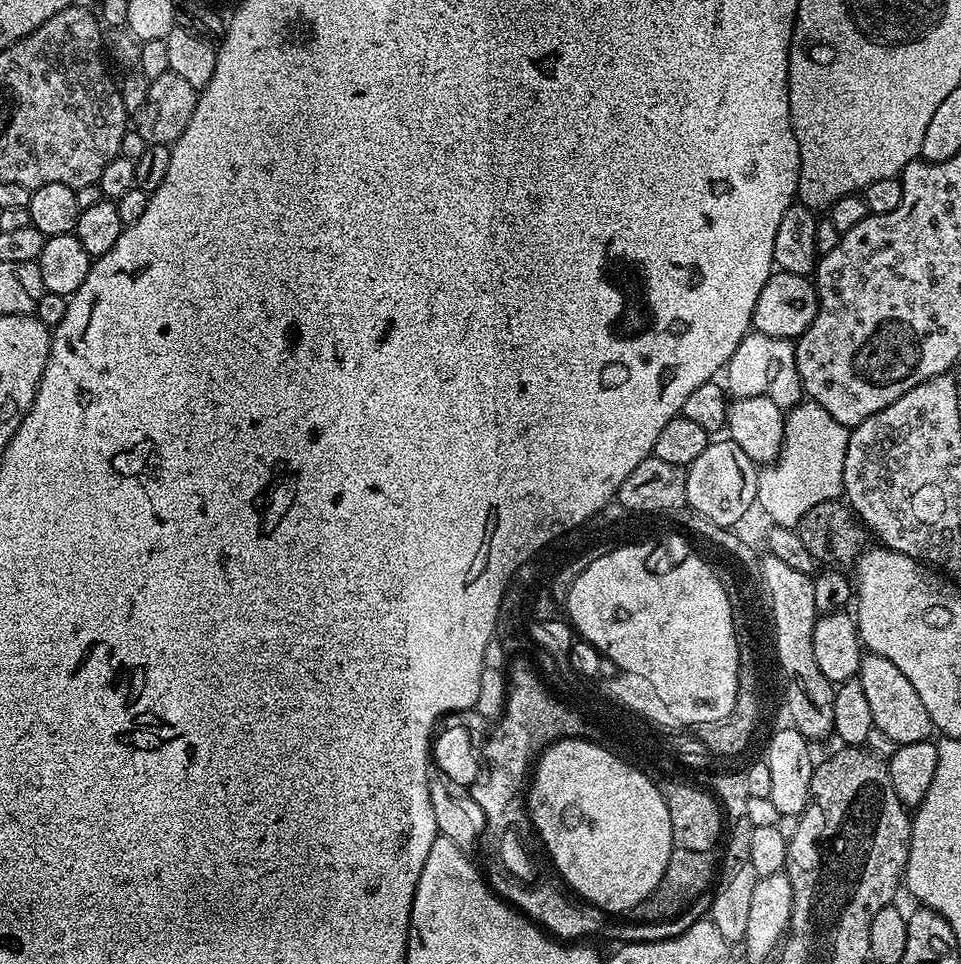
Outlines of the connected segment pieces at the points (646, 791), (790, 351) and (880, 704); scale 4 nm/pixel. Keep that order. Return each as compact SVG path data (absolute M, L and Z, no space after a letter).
M564 743L547 745L535 761L530 776L526 811L531 827L536 827L553 866L565 880L563 883L581 901L592 904L605 914L628 914L638 907L652 893L654 886L658 886L674 847L670 813L656 788L656 780L648 774L636 766L618 766L607 757L607 753L588 748L588 744Z
M755 330L749 331L729 358L727 372L726 388L733 397L765 396L785 410L793 408L802 399L800 375L796 366L796 345L791 340L774 338Z
M871 654L865 655L860 662L858 679L862 690L866 690L866 702L870 706L873 729L877 733L881 732L886 739L893 740L893 745L922 742L933 735L932 719L930 714L926 714L926 706L922 706L922 698L918 698L918 693L914 690L914 686L910 686L906 674L902 674L902 670L898 670L898 666L894 666L894 662L890 662L890 658L882 658Z

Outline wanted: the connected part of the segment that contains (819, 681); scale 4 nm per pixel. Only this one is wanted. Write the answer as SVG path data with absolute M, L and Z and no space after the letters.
M771 554L765 555L759 563L763 591L770 609L772 633L779 637L780 660L791 683L791 727L798 729L810 742L816 742L823 736L831 737L836 694L834 685L828 681L826 674L822 674L822 670L818 670L818 662L814 659L814 626L818 614L812 596L813 577L807 572L794 570L794 566L786 566L782 558Z

